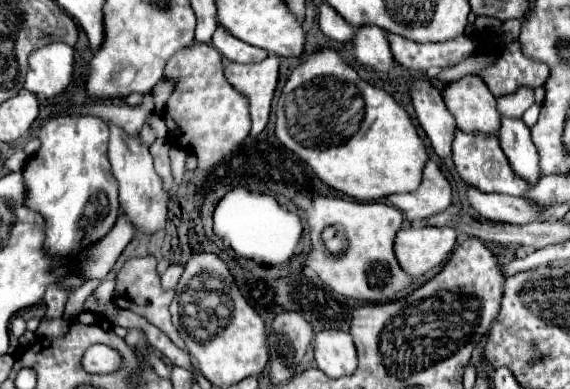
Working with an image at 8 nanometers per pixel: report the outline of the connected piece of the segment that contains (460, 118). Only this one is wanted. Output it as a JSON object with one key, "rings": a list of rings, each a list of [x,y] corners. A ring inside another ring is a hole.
{"rings":[[[469,74],[449,84],[443,90],[443,98],[461,132],[495,136],[501,128],[497,98],[489,92],[479,76]]]}

